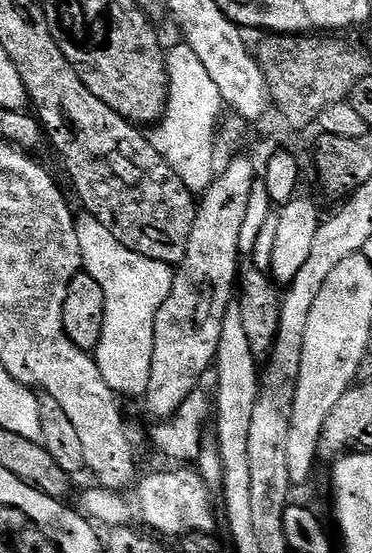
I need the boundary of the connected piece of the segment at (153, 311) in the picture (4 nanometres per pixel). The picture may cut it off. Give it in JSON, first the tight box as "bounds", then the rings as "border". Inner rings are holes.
{"bounds":[77,215,174,398],"border":[[[82,215],[77,222],[82,269],[92,275],[104,291],[104,335],[100,335],[100,343],[92,356],[98,362],[100,375],[104,375],[104,383],[108,383],[113,393],[123,398],[141,398],[148,387],[148,375],[152,375],[156,315],[172,291],[174,269],[156,259],[136,255],[136,251],[124,247],[124,243],[94,217]]]}

